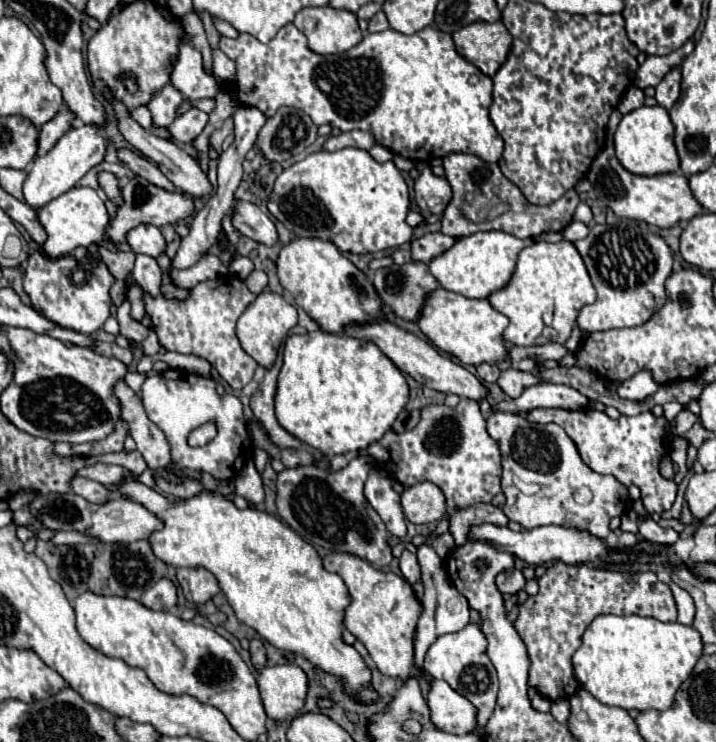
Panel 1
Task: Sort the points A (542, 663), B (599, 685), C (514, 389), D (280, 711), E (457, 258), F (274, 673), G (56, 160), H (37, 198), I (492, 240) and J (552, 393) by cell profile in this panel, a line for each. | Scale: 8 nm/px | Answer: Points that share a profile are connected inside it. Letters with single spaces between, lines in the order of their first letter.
A
B
C
D F
E I
G H
J

